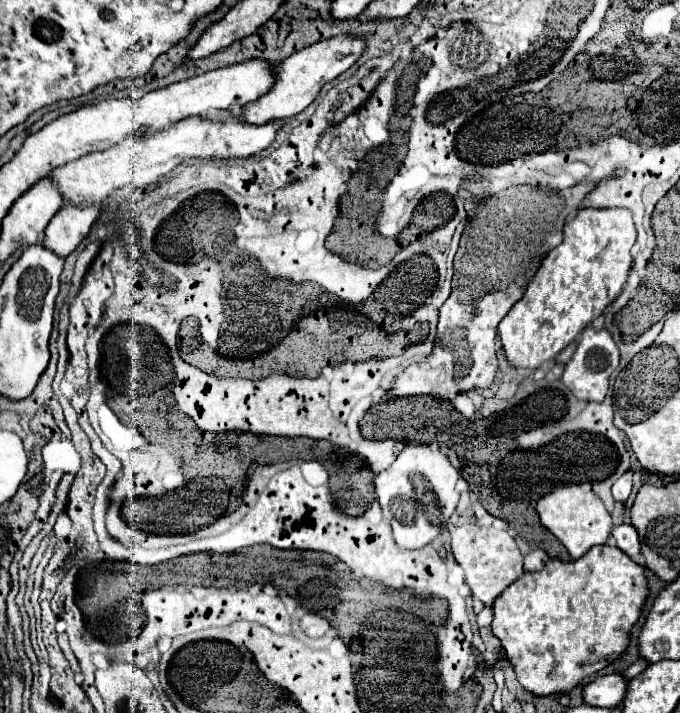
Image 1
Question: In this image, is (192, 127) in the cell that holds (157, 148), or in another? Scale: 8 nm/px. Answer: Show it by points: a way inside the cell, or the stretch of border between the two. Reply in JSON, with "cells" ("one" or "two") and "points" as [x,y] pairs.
{"cells":"one","points":[[173,141]]}

